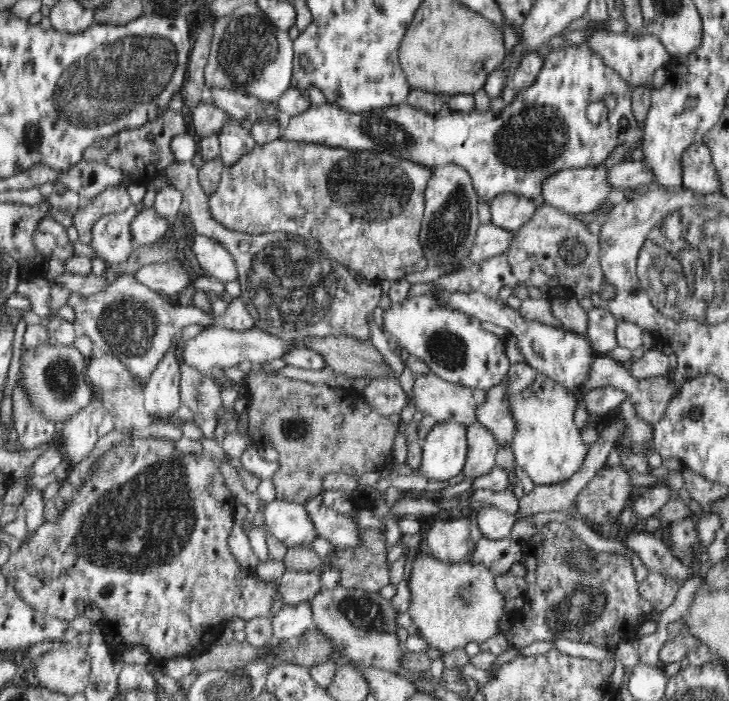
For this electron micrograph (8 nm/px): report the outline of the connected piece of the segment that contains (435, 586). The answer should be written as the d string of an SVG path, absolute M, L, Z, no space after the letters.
M422 552L414 560L412 574L408 576L408 588L410 588L411 599L407 612L410 614L412 622L416 624L417 632L420 632L420 636L428 642L430 648L442 652L442 656L450 654L456 648L464 648L466 644L482 643L494 636L494 634L498 633L498 622L504 616L506 600L504 600L502 592L498 590L494 594L478 592L478 582L482 582L478 578L474 582L470 580L464 586L464 578L462 578L460 572L464 572L464 564L446 564L446 561L432 558L428 552Z

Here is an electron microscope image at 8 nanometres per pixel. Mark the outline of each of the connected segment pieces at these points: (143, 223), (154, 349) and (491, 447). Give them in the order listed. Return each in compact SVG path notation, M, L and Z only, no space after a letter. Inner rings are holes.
M154 208L140 211L132 220L132 239L140 244L154 244L171 231L170 220L160 217Z
M124 274L114 281L106 290L98 292L90 297L82 297L80 294L72 293L68 298L68 304L72 306L76 313L75 322L84 328L84 334L91 338L91 342L100 342L102 348L110 352L111 356L117 357L120 363L130 371L134 379L140 381L140 388L148 385L154 370L165 358L166 350L170 348L170 342L180 330L190 324L201 324L204 329L218 325L220 318L216 318L213 310L205 312L194 305L169 304L159 293L150 291L134 278L136 274Z
M478 421L467 426L467 455L462 469L465 478L478 478L495 467L499 444Z

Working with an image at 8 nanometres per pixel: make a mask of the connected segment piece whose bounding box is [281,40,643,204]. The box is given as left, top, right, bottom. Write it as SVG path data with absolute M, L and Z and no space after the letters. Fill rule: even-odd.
M568 40L564 42L562 47L554 48L550 53L544 58L542 58L542 68L540 68L540 73L536 76L534 84L530 84L528 88L524 88L521 93L516 94L512 103L503 108L502 112L495 114L491 110L486 112L481 112L476 109L472 111L447 111L444 110L436 115L431 115L425 113L423 110L414 108L410 106L407 102L399 104L398 106L388 107L388 108L378 108L378 110L368 111L361 114L351 114L351 112L342 111L341 108L334 107L333 104L322 104L321 106L310 106L308 110L302 112L302 114L297 114L291 117L283 125L281 138L286 140L291 140L294 143L314 143L320 145L326 145L332 148L344 148L351 151L363 151L372 150L387 152L390 155L396 155L398 157L404 157L406 160L414 160L416 163L422 163L428 165L428 167L434 170L440 165L456 163L460 167L465 168L472 178L472 184L474 184L474 189L476 189L478 200L484 200L489 204L489 202L499 194L512 193L516 196L520 195L523 197L528 197L529 199L536 198L541 194L541 184L542 180L545 180L546 176L550 175L550 172L558 172L560 169L571 169L571 168L582 168L582 167L595 167L601 164L608 158L608 155L617 146L632 146L633 144L639 144L641 138L643 137L643 127L633 120L631 98L633 95L633 85L626 82L615 70L607 68L607 64L603 63L603 60L594 54L584 42L578 44L573 44ZM591 102L604 102L608 106L608 120L602 122L602 124L592 124L588 122L586 118L586 108ZM626 118L629 120L629 125L625 128L623 132L620 131L620 120Z

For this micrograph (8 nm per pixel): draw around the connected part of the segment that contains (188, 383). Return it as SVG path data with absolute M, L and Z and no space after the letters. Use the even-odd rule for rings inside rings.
M180 364L179 395L182 408L193 412L193 422L200 427L203 436L214 439L218 422L218 410L222 406L221 388L212 376L202 375L186 364Z

